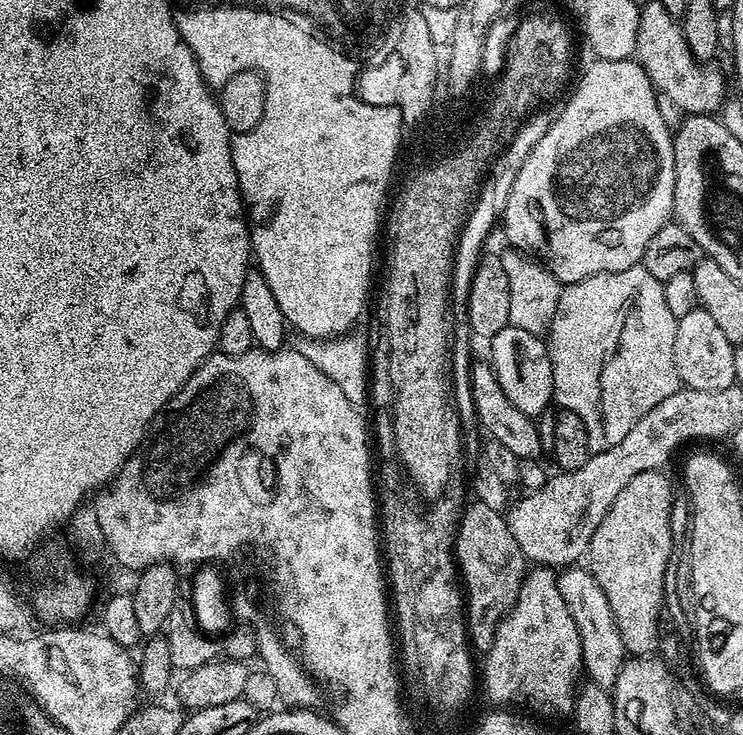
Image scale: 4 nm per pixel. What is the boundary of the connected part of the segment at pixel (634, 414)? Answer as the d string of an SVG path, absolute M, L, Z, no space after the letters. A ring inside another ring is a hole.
M643 263L630 266L626 270L587 276L578 282L561 287L558 310L554 310L554 322L546 333L548 355L552 357L552 395L555 403L557 405L560 403L559 407L563 411L576 412L578 418L582 418L582 422L586 422L588 444L593 453L601 452L622 442L622 438L626 438L626 434L630 434L630 430L634 430L634 426L643 416L650 414L650 410L654 410L654 406L658 406L663 400L670 398L670 394L680 391L682 387L680 375L674 366L674 338L676 337L677 319L677 316L670 314L670 306L666 304L663 283L658 278L654 278L654 274L650 274L650 270L646 270Z

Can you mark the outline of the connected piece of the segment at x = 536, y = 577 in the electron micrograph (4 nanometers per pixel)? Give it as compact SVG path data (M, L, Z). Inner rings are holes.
M529 567L518 590L518 598L496 625L492 645L486 650L484 684L488 687L489 698L496 706L525 704L536 712L549 708L564 718L571 717L584 672L582 650L574 614L570 614L570 606L566 606L566 598L562 598L557 569Z

